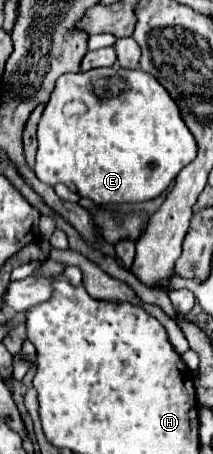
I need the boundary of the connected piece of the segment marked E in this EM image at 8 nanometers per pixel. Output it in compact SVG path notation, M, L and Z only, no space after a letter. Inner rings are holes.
M117 64L111 68L95 68L89 72L63 74L57 80L57 86L39 120L37 142L39 148L37 148L35 176L49 186L63 182L71 192L77 192L79 196L93 200L97 206L129 204L129 202L135 204L157 198L197 154L195 140L187 130L185 122L181 120L179 108L175 106L167 90L163 90L163 86L159 86L159 82L155 82L155 78L151 78L149 74L141 70L125 70ZM71 100L83 102L75 106L71 114L81 118L63 116L61 108L65 102Z

